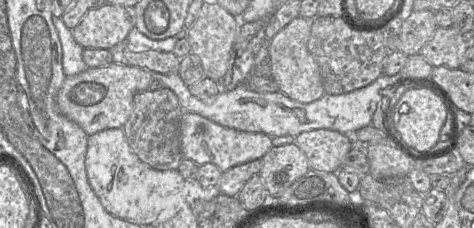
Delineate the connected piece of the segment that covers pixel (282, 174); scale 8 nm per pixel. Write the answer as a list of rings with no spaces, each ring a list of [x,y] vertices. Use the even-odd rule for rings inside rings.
[[[294,143],[272,146],[261,160],[259,174],[270,196],[282,193],[310,169],[305,154]]]

